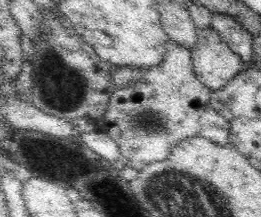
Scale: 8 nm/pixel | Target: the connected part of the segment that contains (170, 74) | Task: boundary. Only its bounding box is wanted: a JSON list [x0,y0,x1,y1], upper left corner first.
[98,40,211,171]

